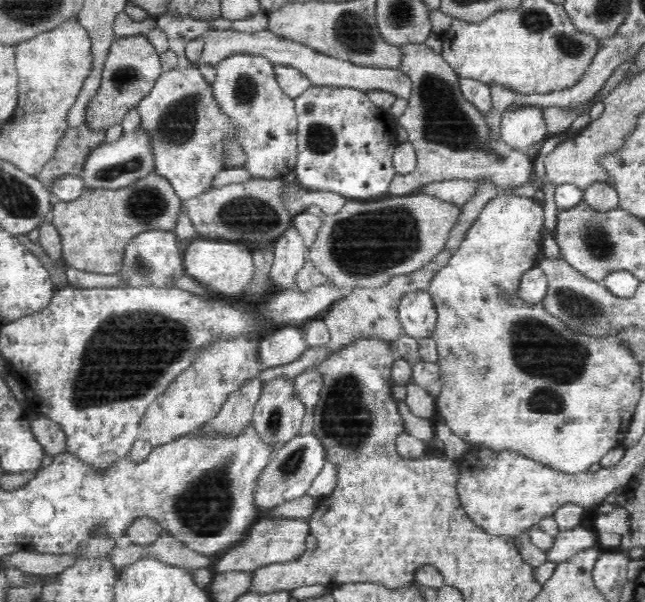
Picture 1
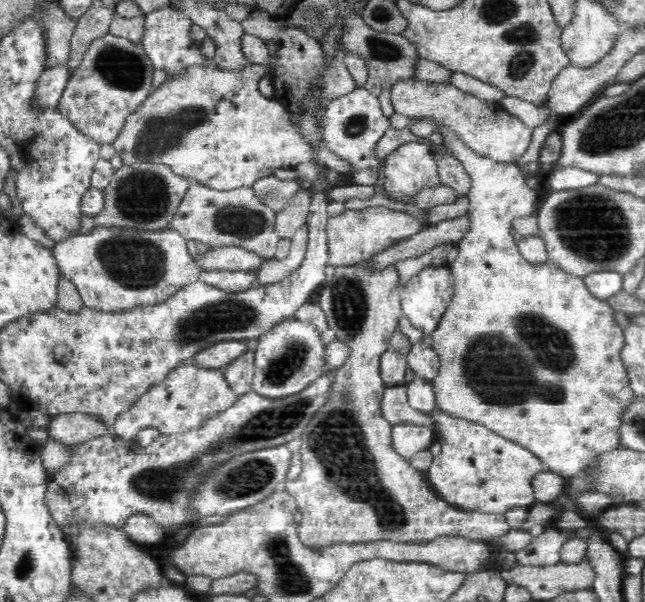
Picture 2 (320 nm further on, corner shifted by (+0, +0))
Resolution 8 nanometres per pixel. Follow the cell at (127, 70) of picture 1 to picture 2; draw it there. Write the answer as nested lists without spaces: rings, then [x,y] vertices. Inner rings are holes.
[[[108,33],[97,38],[85,52],[76,74],[72,74],[64,89],[57,109],[78,132],[99,145],[112,144],[126,119],[154,92],[154,71],[153,62],[141,43]]]

